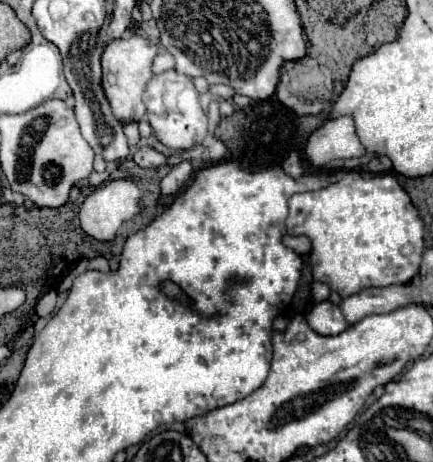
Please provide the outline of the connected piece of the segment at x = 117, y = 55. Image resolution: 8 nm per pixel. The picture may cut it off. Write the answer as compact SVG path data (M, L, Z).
M132 35L130 39L116 39L110 41L102 53L102 89L104 95L112 107L112 113L120 123L138 123L144 113L144 87L148 79L154 75L152 73L152 59L158 53L158 45L154 45L150 39L144 39L140 35Z

